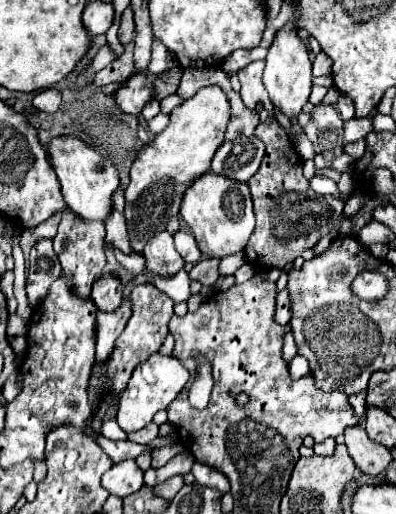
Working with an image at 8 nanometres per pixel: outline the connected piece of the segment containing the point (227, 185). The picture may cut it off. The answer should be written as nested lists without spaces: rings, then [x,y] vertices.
[[[211,171],[199,177],[187,189],[187,195],[181,203],[181,217],[191,227],[191,233],[197,239],[201,253],[205,257],[217,257],[217,259],[243,251],[255,227],[249,187],[245,183],[231,181],[223,175],[213,175]]]

